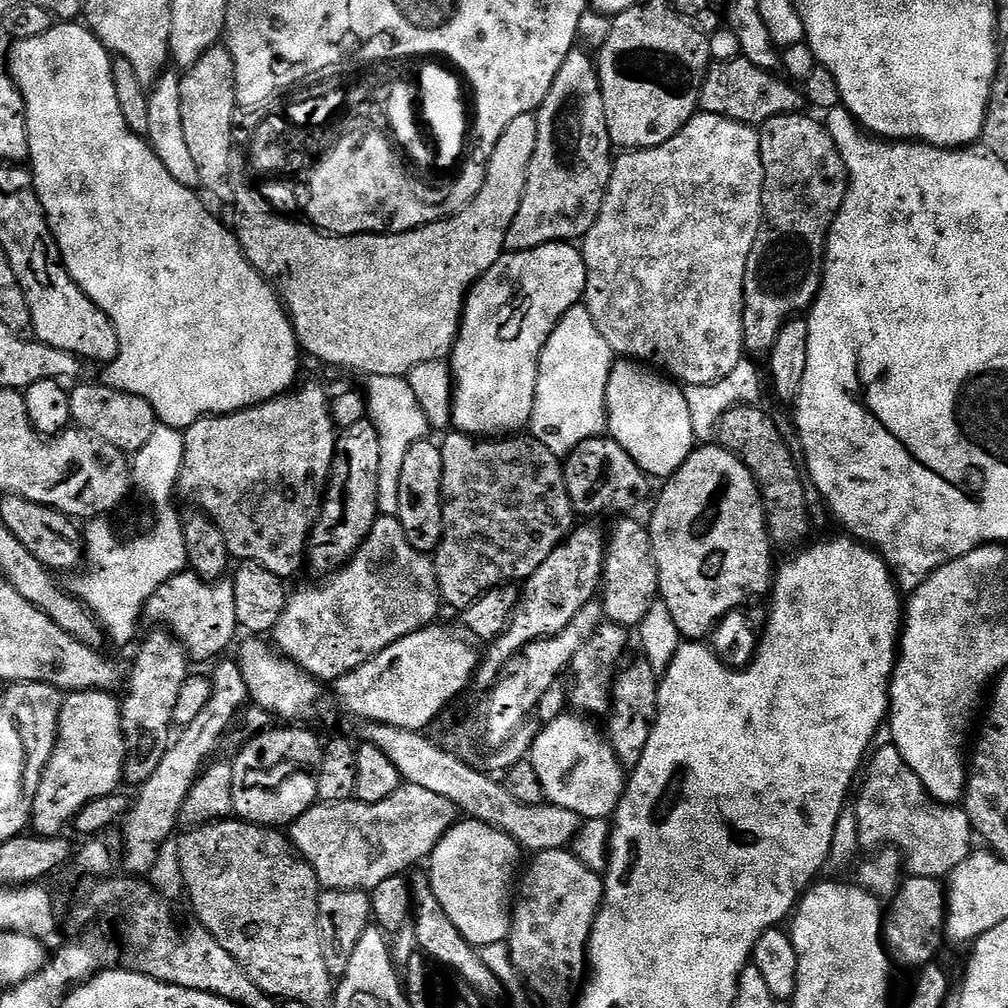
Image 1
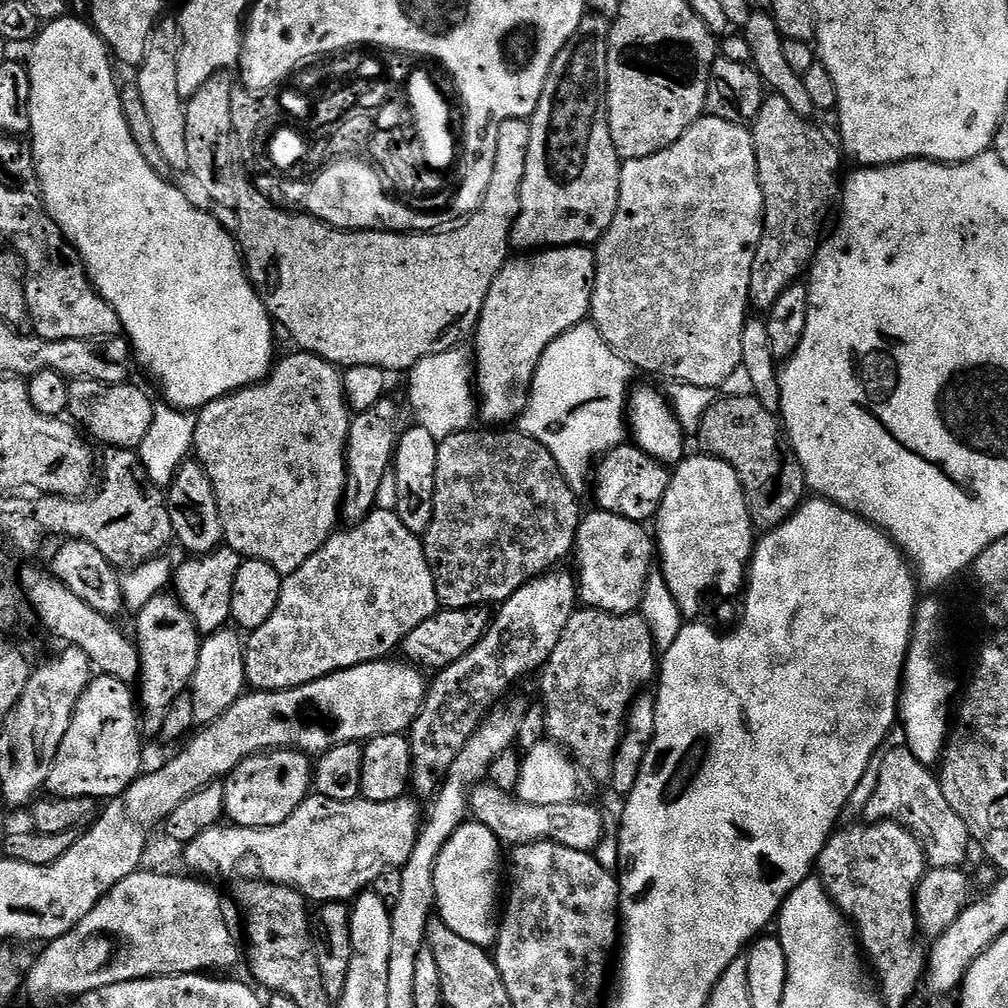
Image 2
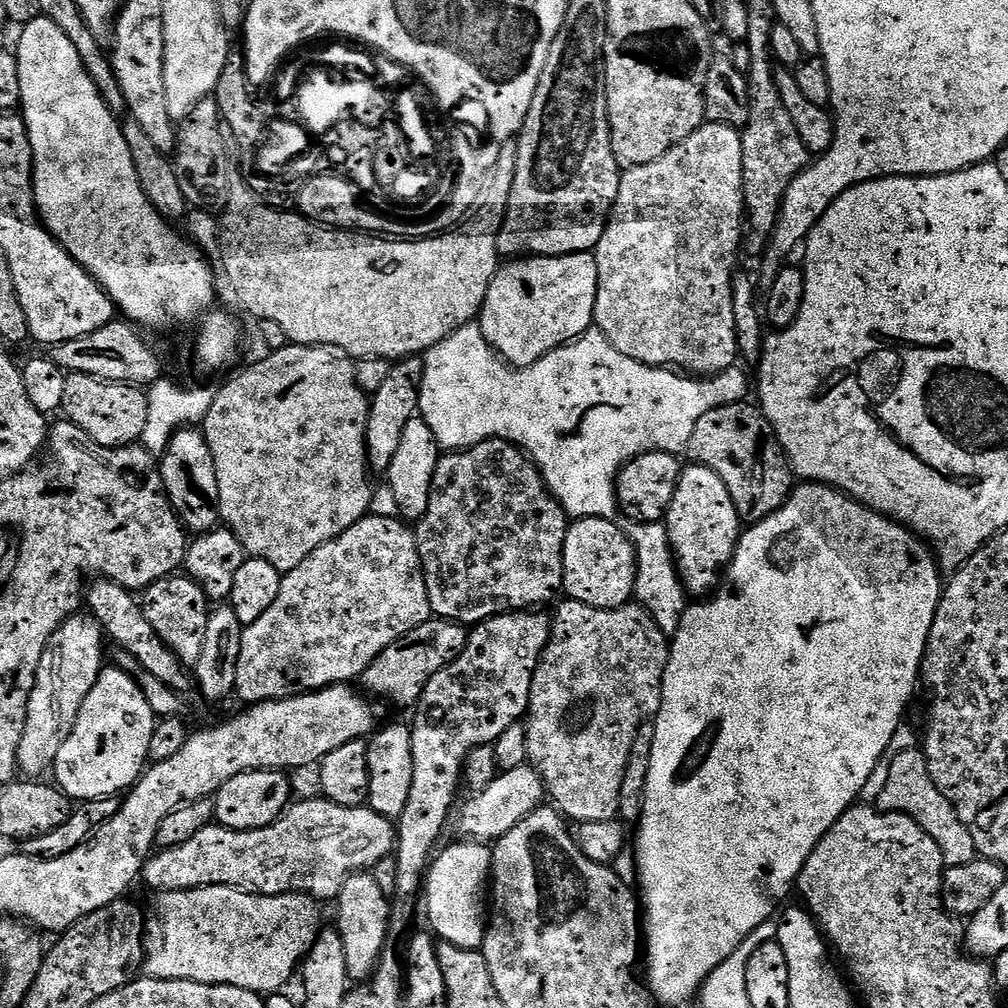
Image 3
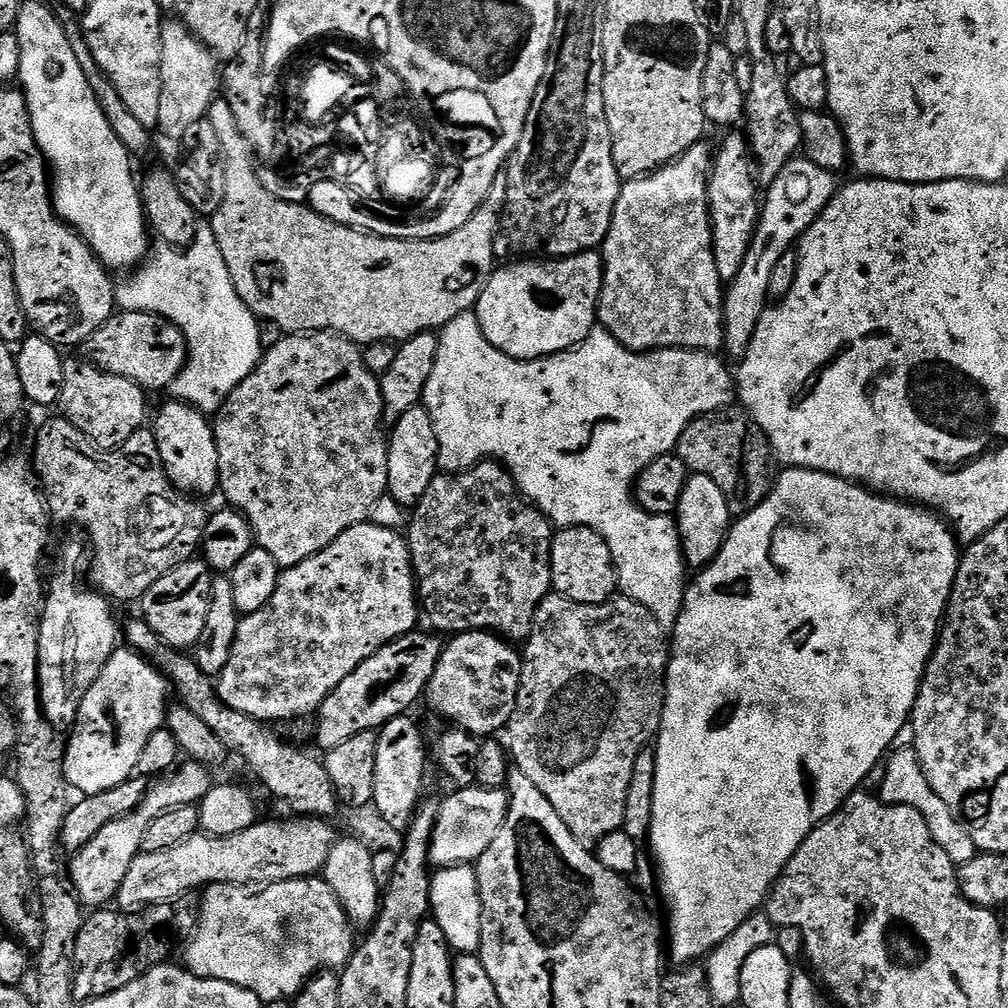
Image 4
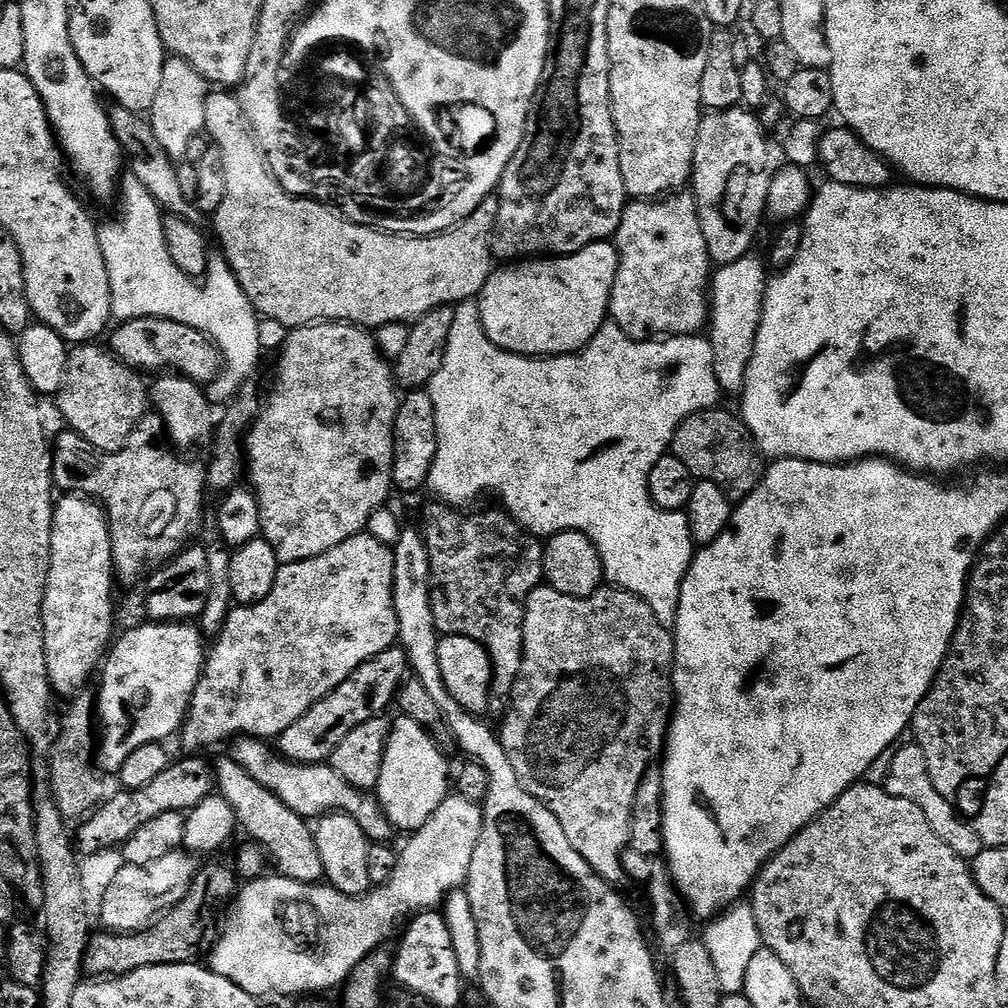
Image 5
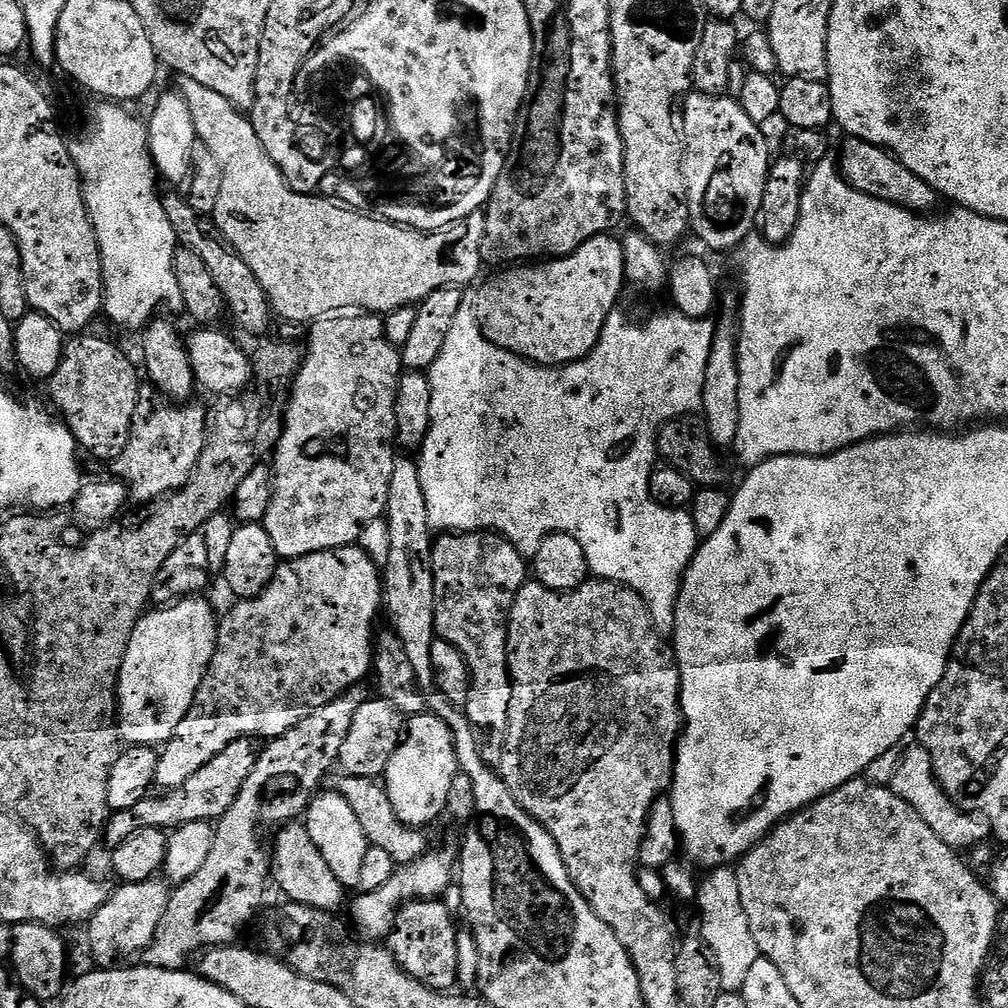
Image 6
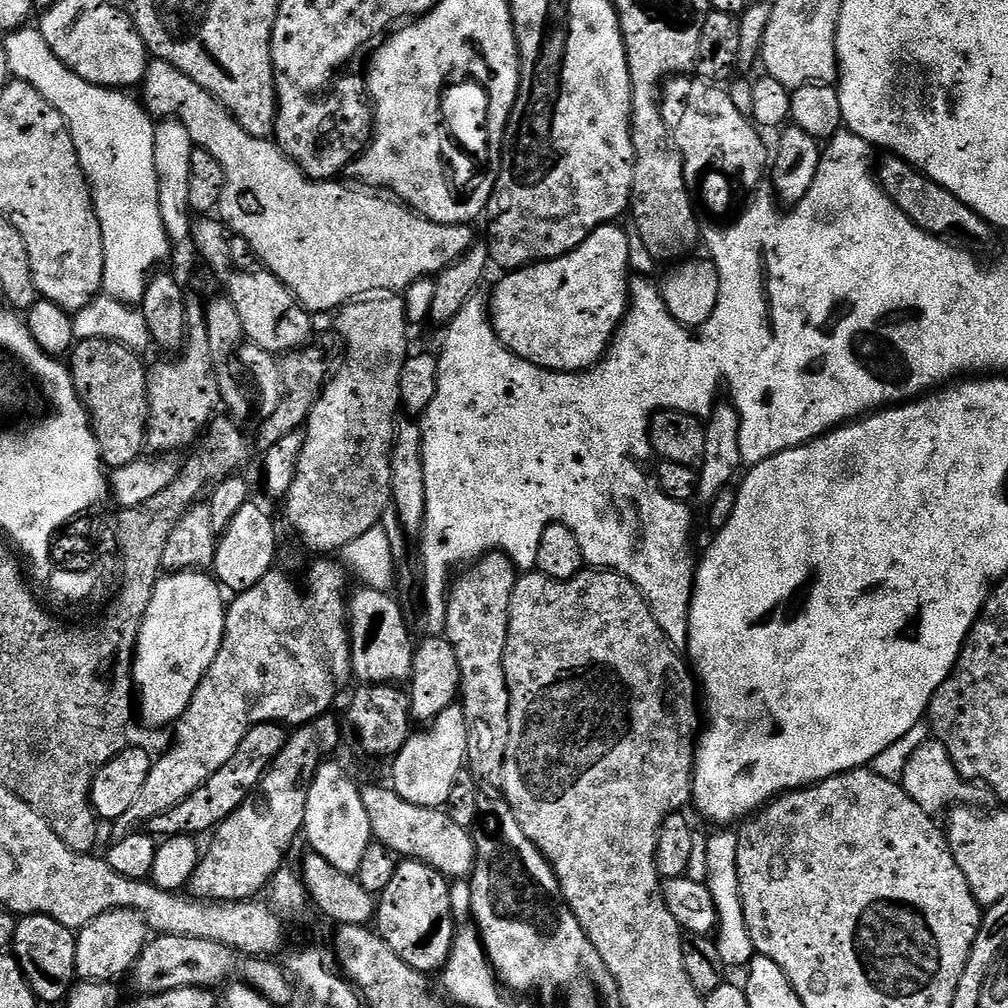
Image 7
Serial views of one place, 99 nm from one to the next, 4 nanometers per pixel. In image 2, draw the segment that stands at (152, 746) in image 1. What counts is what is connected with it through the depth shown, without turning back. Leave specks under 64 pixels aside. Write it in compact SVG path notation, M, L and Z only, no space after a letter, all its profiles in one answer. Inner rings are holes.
M161 594L150 598L146 606L138 610L134 639L140 652L140 678L138 684L138 708L142 713L142 732L145 737L159 737L162 722L178 697L192 687L194 670L198 670L198 654L202 634L194 618L182 606L175 594Z

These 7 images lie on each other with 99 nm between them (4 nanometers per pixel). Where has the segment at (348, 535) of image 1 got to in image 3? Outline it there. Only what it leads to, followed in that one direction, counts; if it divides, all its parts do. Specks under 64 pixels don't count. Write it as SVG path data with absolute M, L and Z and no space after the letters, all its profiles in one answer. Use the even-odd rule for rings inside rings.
M406 356L391 365L382 386L371 393L364 441L368 447L368 466L373 473L387 473L390 462L394 462L394 450L398 450L401 442L402 430L406 430L406 422L417 419L423 373L423 359L420 356Z

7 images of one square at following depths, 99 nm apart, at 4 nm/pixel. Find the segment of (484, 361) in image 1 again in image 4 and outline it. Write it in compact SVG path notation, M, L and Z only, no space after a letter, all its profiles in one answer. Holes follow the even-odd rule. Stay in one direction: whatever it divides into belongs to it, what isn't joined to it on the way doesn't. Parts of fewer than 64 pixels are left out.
M599 251L580 252L576 256L563 258L520 258L505 264L508 264L505 268L497 267L492 275L484 280L484 289L474 309L478 322L482 326L482 334L495 348L502 350L502 354L515 360L541 360L543 356L553 356L556 352L566 352L569 348L578 347L592 333L592 329L597 327L596 308L600 305L600 291L604 285L604 261Z

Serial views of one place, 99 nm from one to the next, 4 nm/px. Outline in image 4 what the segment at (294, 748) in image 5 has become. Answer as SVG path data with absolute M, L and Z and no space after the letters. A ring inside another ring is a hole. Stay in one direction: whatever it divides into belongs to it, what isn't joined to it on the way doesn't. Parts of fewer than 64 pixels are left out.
M408 632L382 646L382 650L370 654L354 674L346 674L346 678L334 686L314 716L316 744L321 753L334 750L334 746L342 746L342 742L346 742L346 738L354 738L354 734L379 730L386 722L411 713L411 708L419 700L421 703L442 651L441 637L428 632Z

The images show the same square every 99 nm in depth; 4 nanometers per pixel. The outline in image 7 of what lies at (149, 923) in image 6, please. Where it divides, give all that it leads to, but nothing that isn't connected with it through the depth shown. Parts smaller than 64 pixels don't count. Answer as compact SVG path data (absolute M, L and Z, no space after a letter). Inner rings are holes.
M119 908L114 912L107 912L94 922L79 929L76 945L78 958L76 959L76 975L84 982L116 982L120 975L131 973L136 967L136 960L142 954L144 945L150 939L150 929L144 919L137 912L129 908Z

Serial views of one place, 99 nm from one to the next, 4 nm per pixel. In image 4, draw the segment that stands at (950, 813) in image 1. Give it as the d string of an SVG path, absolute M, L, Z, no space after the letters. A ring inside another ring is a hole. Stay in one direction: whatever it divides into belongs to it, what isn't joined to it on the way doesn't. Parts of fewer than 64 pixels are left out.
M897 748L887 757L886 760L886 778L882 778L882 786L878 790L878 795L885 804L901 804L910 806L926 818L926 826L930 826L930 834L934 834L934 842L950 854L950 862L956 865L962 865L970 862L970 858L978 855L978 849L974 846L974 838L950 814L950 806L930 790L930 782L926 782L926 774L922 770L922 762L918 758L915 748Z

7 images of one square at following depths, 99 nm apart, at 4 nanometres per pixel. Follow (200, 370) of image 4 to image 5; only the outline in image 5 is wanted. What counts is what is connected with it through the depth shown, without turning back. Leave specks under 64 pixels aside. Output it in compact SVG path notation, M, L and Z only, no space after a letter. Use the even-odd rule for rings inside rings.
M132 182L129 183L128 188L129 196L124 200L124 213L121 214L117 220L112 220L108 225L99 229L100 234L100 245L102 246L102 258L106 262L106 274L110 274L110 306L112 307L113 313L120 314L125 312L123 315L128 318L135 318L138 316L163 316L165 320L173 320L179 324L185 324L190 326L194 330L198 330L202 334L206 334L208 339L216 345L216 348L220 351L222 357L222 367L220 369L219 376L212 381L210 387L207 389L208 399L212 401L213 405L224 406L229 402L235 400L237 392L240 391L241 387L253 379L252 375L256 372L256 367L260 364L260 324L261 321L258 319L258 313L255 308L252 307L252 303L246 298L246 294L242 290L242 286L238 282L238 278L232 272L232 267L228 265L227 260L223 258L213 259L210 264L211 271L203 277L202 284L204 288L199 288L197 281L187 276L182 270L178 268L171 261L170 253L167 250L167 242L164 241L164 216L162 215L162 209L159 204L156 203L155 198L152 197L143 188L142 185Z

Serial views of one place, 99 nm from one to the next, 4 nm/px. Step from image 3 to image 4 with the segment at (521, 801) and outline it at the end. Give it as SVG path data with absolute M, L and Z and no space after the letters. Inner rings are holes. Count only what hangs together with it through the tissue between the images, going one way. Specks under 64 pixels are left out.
M473 786L453 793L453 796L440 800L438 822L432 835L428 858L437 869L450 868L454 864L472 864L479 860L486 846L494 842L494 834L498 834L508 813L508 793L499 788Z

